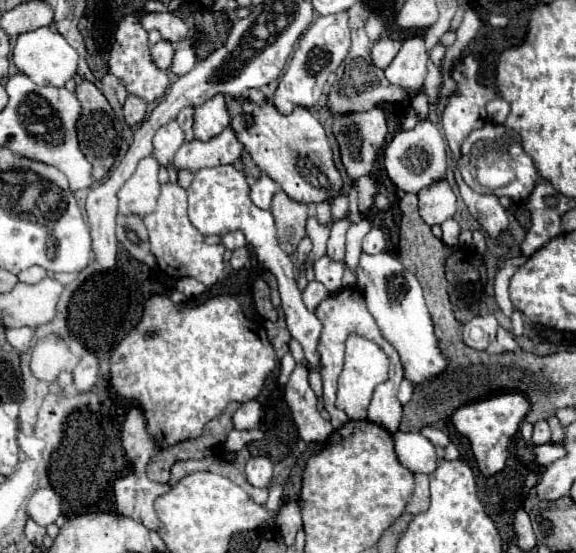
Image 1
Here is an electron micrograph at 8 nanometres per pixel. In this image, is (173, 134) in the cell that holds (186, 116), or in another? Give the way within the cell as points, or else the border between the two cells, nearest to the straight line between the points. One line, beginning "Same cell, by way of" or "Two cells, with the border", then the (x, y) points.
Two cells, with the border (176, 120), (180, 123), (180, 126), (186, 133), (186, 142)

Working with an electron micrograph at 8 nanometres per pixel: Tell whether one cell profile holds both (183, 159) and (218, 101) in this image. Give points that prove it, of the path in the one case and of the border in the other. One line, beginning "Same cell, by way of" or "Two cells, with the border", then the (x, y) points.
Two cells, with the border (194, 138), (197, 139), (197, 141), (209, 141), (209, 139), (212, 139), (213, 137), (220, 135), (223, 132), (223, 129), (226, 129), (230, 126)

